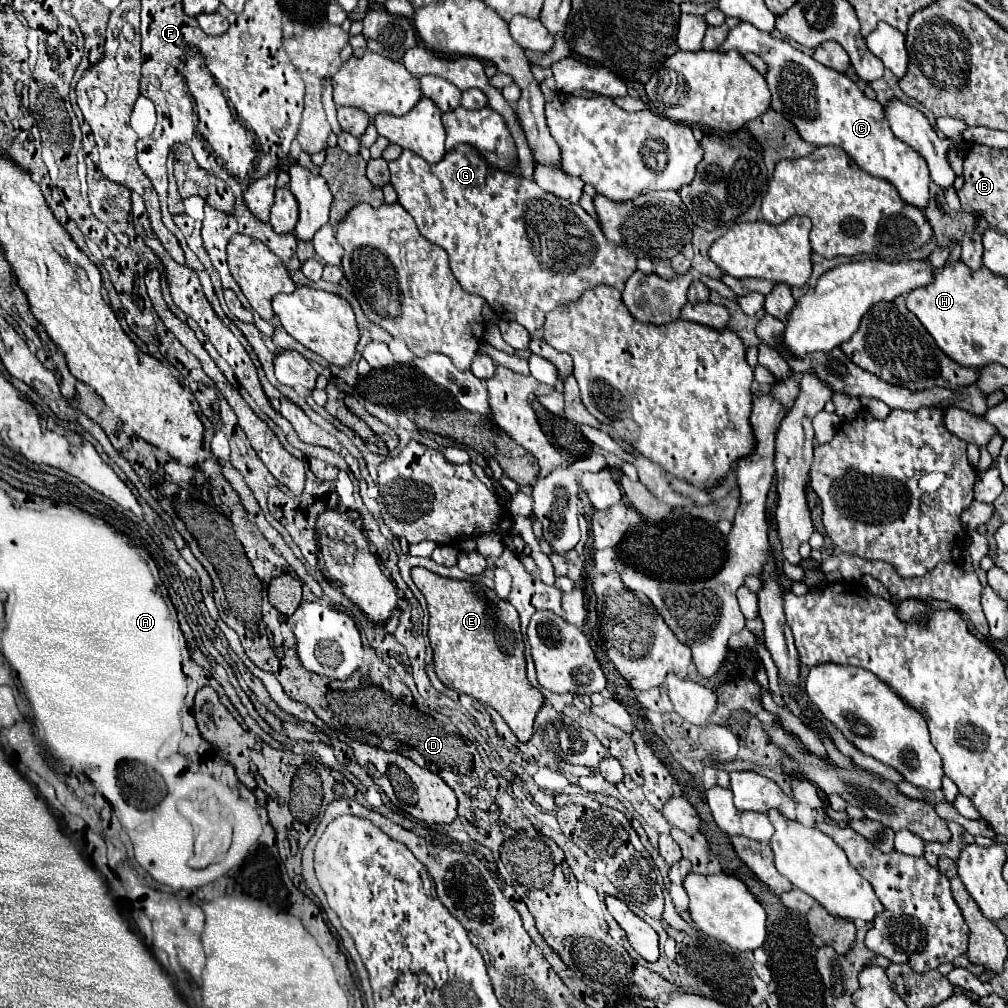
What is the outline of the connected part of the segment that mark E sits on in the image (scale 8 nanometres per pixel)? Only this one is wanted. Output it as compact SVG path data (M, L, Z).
M424 567L412 569L412 581L428 601L428 637L434 649L434 671L438 679L446 687L494 707L512 733L520 741L528 741L544 695L526 679L524 643L516 609L484 583L442 577Z

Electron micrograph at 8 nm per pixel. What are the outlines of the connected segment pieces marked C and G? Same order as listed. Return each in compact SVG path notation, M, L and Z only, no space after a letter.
M744 21L730 29L726 41L720 45L720 51L730 49L736 49L740 53L756 53L768 63L770 69L766 73L766 81L772 93L770 107L782 113L798 129L804 141L816 147L842 147L862 171L890 181L898 189L904 203L918 209L928 207L930 173L924 159L906 143L894 137L884 117L884 107L878 101L868 99L852 79L820 65L812 57L794 49L790 43L776 39L770 33L764 33L752 23Z
M456 145L456 149L446 153L444 159L434 163L434 165L428 165L422 157L418 157L412 151L402 151L402 155L396 161L390 161L388 165L390 165L390 173L392 173L392 187L394 187L396 195L398 195L398 203L414 217L420 233L430 243L440 245L448 253L452 273L454 273L456 281L462 285L462 289L468 291L468 293L480 295L492 307L492 311L498 315L498 319L502 319L502 321L516 321L522 327L526 327L528 333L534 333L536 329L540 329L544 325L544 317L546 317L548 311L552 311L556 307L562 307L568 301L576 301L580 297L580 293L584 293L586 289L590 289L594 285L610 285L610 287L616 287L618 291L622 291L624 289L624 281L636 271L636 257L632 253L628 253L628 249L608 241L604 237L604 233L600 231L598 223L580 205L574 205L574 203L568 203L568 201L564 201L560 197L554 197L552 193L546 193L544 189L540 189L534 181L528 181L528 179L524 179L524 177L520 177L516 173L506 173L506 171L490 169L488 163L470 145Z

